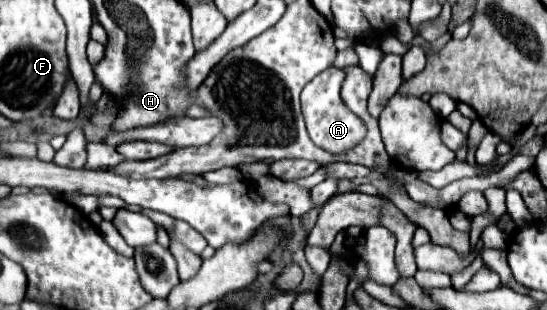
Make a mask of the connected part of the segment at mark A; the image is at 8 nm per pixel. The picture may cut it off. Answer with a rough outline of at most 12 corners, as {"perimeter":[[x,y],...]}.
{"perimeter":[[343,72],[315,76],[301,92],[311,140],[341,154],[365,124],[339,96]]}

